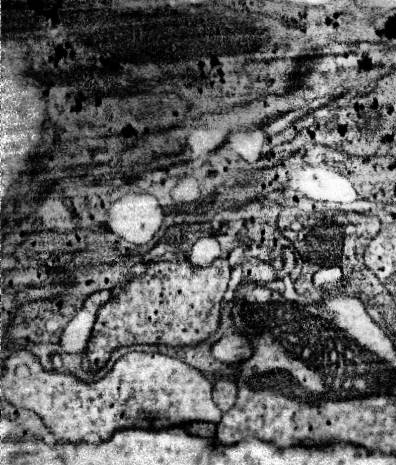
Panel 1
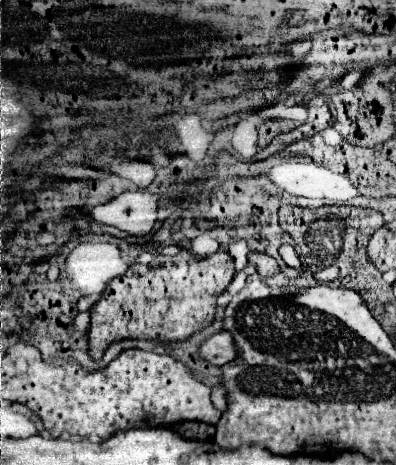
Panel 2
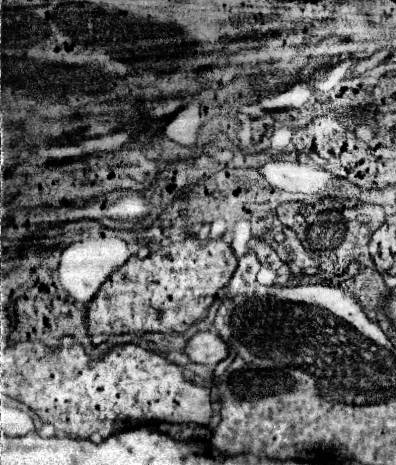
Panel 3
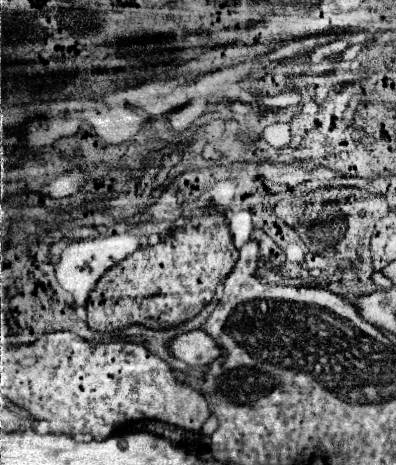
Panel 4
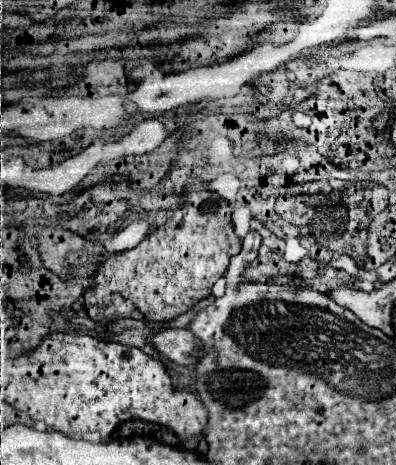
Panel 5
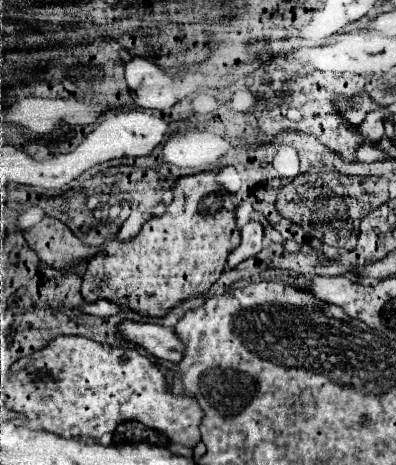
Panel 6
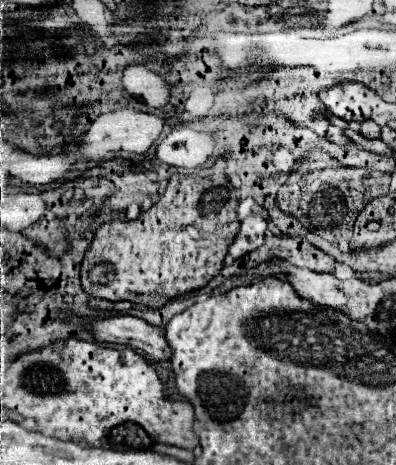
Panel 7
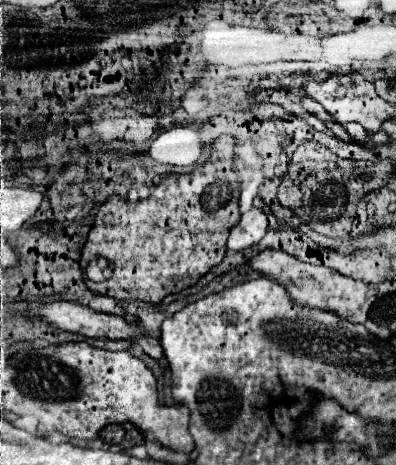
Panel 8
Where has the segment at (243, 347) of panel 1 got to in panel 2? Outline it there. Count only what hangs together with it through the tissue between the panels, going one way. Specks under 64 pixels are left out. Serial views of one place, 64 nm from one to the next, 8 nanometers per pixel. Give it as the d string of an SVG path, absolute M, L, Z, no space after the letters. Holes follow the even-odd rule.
M218 332L218 334L212 334L210 338L206 338L200 348L198 348L198 354L204 362L208 364L214 364L214 366L222 366L230 360L234 360L236 356L236 350L234 350L234 340L228 332Z

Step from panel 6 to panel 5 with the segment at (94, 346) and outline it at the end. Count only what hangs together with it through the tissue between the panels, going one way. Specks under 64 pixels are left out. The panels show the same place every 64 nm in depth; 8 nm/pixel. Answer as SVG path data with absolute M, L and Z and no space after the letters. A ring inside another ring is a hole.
M50 334L36 350L12 360L8 374L10 380L6 384L6 402L16 410L26 412L32 420L46 422L48 430L56 430L72 438L86 432L98 432L102 438L106 438L118 424L126 420L144 420L170 428L182 442L186 442L200 436L208 420L208 412L196 394L172 388L170 376L160 360L150 358L134 346L100 342L84 334Z

